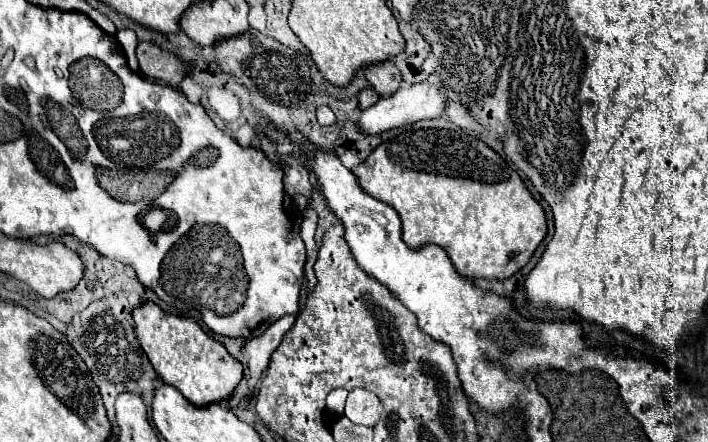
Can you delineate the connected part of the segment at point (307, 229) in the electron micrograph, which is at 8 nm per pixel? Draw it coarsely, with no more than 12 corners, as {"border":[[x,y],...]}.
{"border":[[312,206],[306,208],[300,236],[308,250],[306,278],[308,292],[314,288],[312,266],[316,262],[314,230],[318,214]]}

